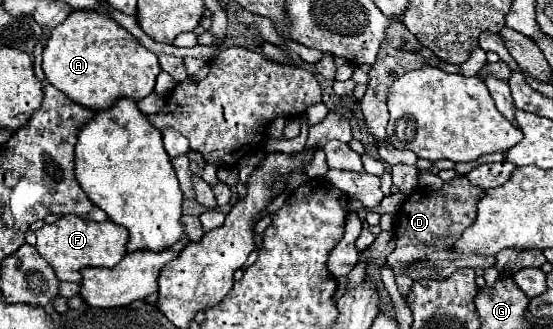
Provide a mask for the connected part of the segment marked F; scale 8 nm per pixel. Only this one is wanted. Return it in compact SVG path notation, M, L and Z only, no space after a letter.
M61 216L55 224L45 224L37 232L37 252L53 266L55 274L63 282L80 283L80 270L85 266L105 266L111 268L127 254L127 228L107 220L107 222L93 222L79 216Z

